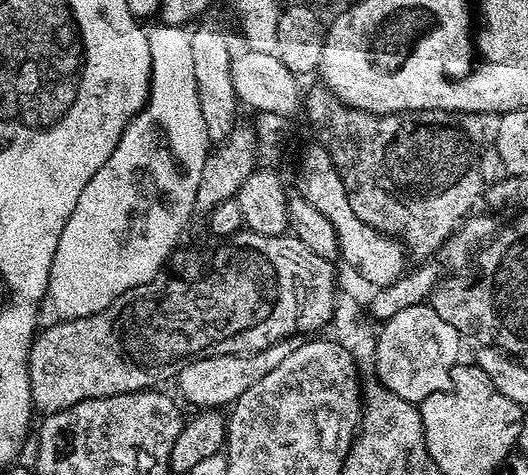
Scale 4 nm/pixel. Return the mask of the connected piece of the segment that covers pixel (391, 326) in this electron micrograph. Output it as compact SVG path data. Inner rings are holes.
M422 303L403 307L399 312L384 322L385 326L377 333L377 371L376 380L382 381L384 385L399 399L419 403L427 399L427 395L444 393L452 386L453 368L462 360L461 344L463 338L451 323L443 323L439 315L435 315L432 305Z

